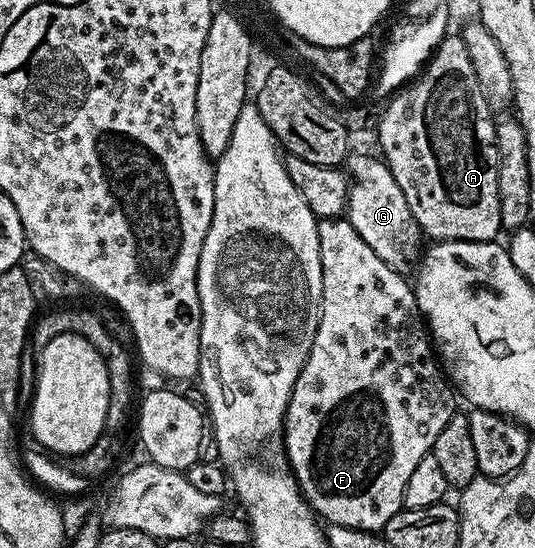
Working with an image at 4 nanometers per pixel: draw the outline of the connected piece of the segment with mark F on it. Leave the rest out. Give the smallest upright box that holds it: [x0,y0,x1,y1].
[284,217,456,531]

